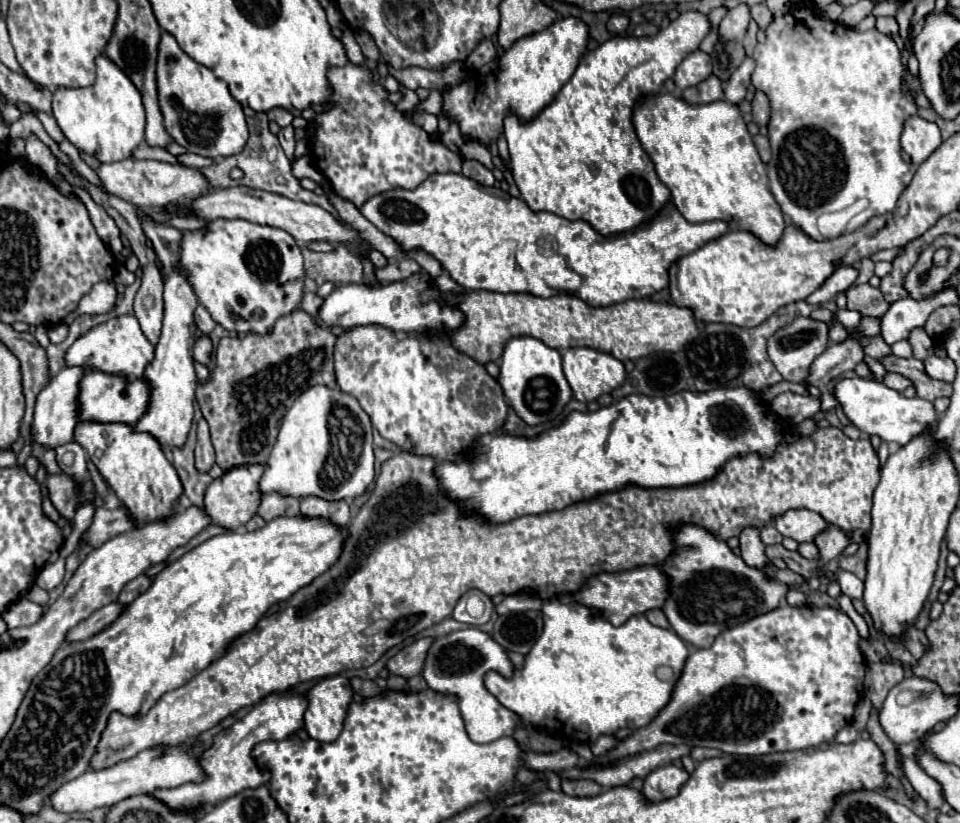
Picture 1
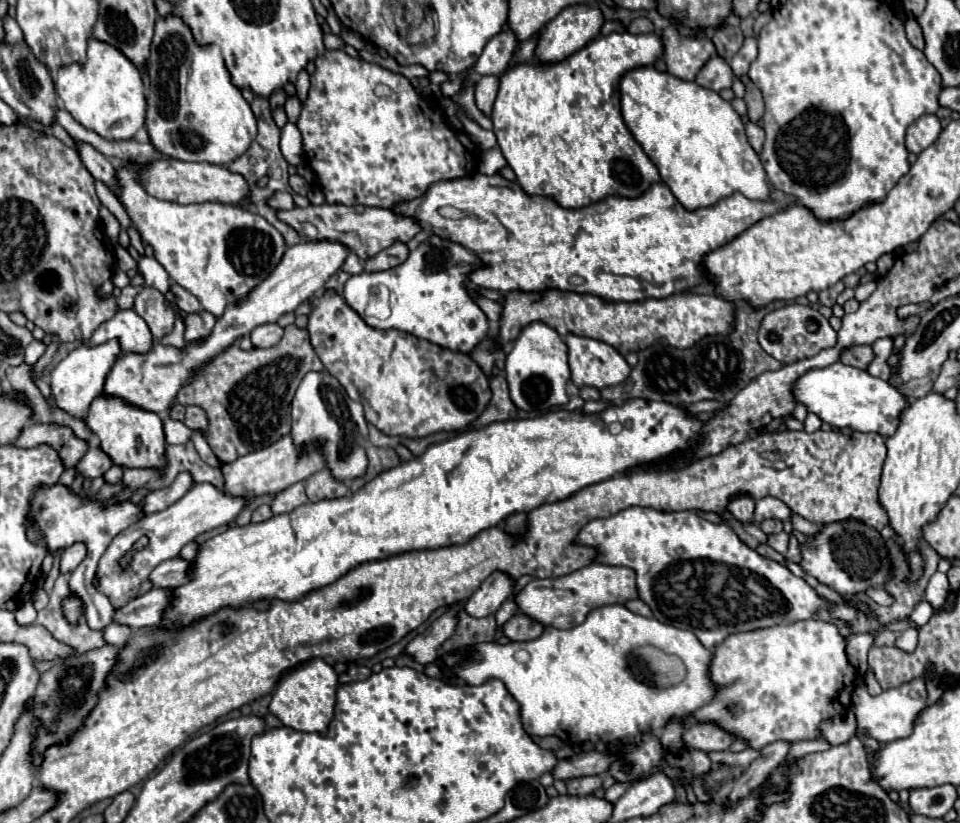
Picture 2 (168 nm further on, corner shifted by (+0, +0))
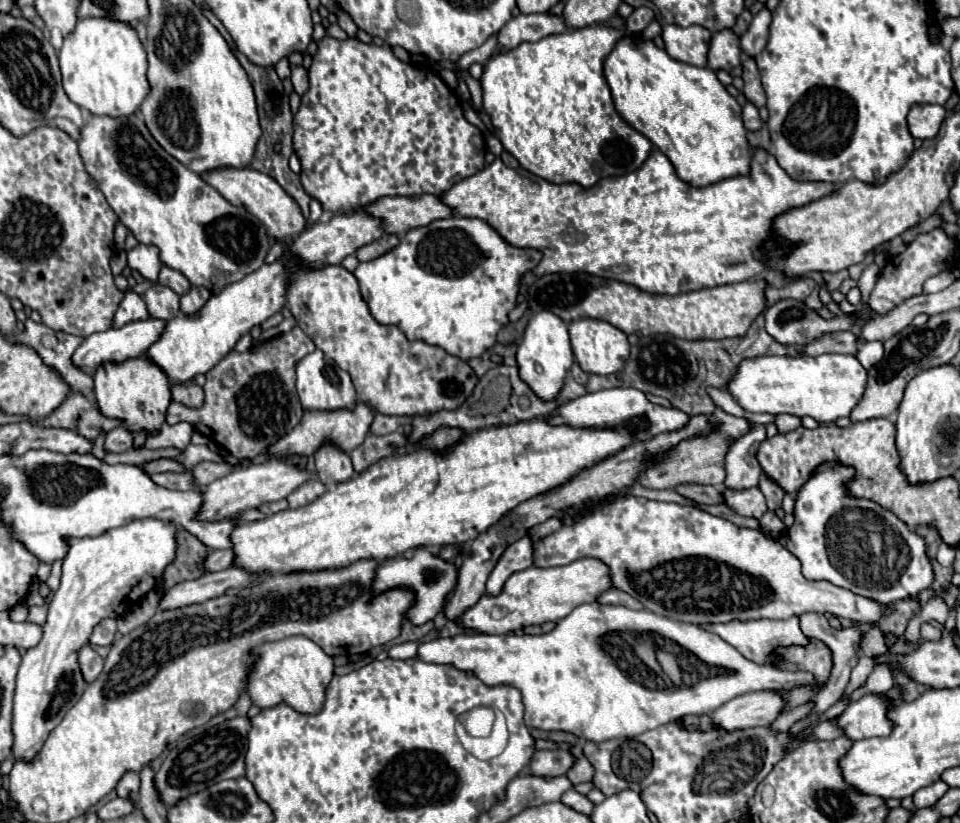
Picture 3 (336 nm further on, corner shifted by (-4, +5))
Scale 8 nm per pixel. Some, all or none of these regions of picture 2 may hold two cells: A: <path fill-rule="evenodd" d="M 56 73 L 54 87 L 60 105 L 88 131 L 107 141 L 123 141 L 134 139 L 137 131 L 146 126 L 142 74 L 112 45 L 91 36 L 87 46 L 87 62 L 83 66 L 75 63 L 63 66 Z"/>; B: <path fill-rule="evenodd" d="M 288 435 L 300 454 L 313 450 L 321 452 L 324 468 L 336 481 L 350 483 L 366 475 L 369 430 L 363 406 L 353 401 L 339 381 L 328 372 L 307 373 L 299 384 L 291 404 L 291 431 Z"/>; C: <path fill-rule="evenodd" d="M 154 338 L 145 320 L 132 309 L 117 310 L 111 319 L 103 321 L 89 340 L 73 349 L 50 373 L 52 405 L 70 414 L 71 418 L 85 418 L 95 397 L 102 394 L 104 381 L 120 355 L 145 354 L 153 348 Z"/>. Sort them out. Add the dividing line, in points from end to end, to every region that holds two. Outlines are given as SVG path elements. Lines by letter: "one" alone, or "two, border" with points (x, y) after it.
A: one
B: one
C: two, border (85, 343), (95, 345), (115, 339), (118, 343), (120, 354)

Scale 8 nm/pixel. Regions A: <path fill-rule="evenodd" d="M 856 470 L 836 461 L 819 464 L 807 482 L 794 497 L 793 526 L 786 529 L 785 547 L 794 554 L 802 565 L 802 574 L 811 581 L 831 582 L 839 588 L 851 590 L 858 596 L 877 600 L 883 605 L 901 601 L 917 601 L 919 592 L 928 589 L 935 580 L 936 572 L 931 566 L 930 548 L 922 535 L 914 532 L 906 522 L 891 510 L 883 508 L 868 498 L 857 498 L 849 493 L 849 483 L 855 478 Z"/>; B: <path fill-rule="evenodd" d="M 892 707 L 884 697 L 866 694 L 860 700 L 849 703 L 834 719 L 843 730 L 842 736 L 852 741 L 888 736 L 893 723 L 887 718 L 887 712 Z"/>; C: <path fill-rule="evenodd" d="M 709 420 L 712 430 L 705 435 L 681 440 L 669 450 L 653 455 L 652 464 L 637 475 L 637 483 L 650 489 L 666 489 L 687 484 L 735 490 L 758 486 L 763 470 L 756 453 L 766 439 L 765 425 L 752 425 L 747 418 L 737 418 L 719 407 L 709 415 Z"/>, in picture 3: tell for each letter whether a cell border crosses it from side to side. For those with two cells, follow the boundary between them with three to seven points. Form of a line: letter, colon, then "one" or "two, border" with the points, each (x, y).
A: one
B: one
C: two, border (752, 425), (746, 433), (741, 435), (727, 449), (724, 458), (725, 477), (723, 486)

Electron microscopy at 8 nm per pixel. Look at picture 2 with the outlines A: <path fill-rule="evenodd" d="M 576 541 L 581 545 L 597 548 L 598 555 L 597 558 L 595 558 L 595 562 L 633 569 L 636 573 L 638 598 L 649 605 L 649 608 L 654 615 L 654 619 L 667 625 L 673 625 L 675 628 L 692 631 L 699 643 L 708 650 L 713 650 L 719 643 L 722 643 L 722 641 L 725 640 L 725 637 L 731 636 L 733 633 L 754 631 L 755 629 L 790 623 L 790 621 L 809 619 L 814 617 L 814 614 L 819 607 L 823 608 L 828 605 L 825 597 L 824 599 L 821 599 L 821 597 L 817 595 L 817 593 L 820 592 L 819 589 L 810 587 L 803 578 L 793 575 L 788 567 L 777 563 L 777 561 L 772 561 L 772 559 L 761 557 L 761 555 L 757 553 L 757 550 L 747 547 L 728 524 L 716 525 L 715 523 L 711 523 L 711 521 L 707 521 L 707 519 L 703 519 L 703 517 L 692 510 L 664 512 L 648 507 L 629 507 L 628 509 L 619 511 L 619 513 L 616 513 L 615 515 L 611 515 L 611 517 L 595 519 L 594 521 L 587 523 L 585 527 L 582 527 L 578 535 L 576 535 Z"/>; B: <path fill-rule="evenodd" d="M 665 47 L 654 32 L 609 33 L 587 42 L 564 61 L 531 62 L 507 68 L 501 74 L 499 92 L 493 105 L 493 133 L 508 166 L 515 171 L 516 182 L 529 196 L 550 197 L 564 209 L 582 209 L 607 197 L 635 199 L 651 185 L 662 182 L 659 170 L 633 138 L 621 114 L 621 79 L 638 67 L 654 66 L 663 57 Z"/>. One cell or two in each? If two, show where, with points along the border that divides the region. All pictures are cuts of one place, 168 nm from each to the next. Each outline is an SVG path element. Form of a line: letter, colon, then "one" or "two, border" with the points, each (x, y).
A: one
B: one

